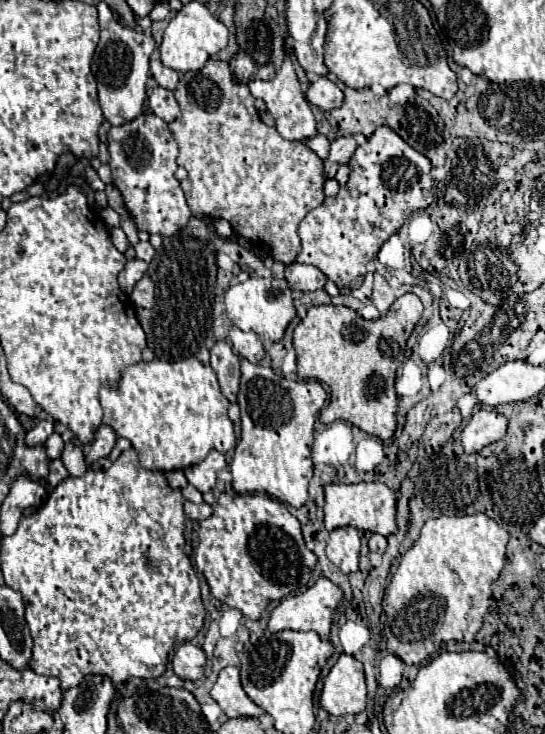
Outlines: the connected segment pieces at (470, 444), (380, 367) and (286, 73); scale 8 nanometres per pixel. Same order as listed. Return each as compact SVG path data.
M480 408L462 430L462 448L466 454L476 454L506 434L506 418L490 408Z
M404 294L390 306L390 312L378 320L364 320L348 306L312 306L306 312L306 318L294 328L292 342L298 356L298 378L316 378L318 382L330 388L330 404L322 408L320 420L330 424L334 420L348 420L360 430L378 436L382 440L392 438L396 430L396 408L398 396L394 390L394 376L398 362L402 362L402 348L398 346L400 340L408 340L412 328L422 316L422 302L416 294Z
M288 56L284 58L284 64L276 72L274 80L262 82L262 80L256 78L256 80L248 82L248 88L250 88L250 92L252 92L254 98L260 98L260 100L266 102L266 108L274 116L276 130L280 132L282 138L286 138L286 140L302 140L302 138L310 138L310 136L316 134L316 120L312 116L310 104L306 102L306 98L304 98L304 94L300 90L298 76L296 76L294 66L292 66L292 62L290 62Z

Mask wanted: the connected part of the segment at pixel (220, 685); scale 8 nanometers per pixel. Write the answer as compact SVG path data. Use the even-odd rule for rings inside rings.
M226 666L220 670L218 680L214 688L210 690L210 696L220 704L224 714L228 718L240 718L240 716L262 716L264 710L256 706L246 692L240 686L240 674L236 666Z

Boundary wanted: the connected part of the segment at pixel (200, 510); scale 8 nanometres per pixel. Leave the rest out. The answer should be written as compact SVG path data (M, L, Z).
M184 500L184 512L192 520L206 520L212 514L212 508L208 504L194 504L190 500Z

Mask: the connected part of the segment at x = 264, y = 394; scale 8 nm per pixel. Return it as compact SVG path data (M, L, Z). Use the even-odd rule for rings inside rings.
M242 360L242 382L238 392L238 406L242 412L242 436L240 442L236 444L234 458L230 464L232 488L240 494L266 492L294 508L304 506L308 500L308 480L312 478L314 472L311 460L314 422L324 400L326 392L316 380L306 380L306 382L286 380L284 376L274 374L272 368Z

